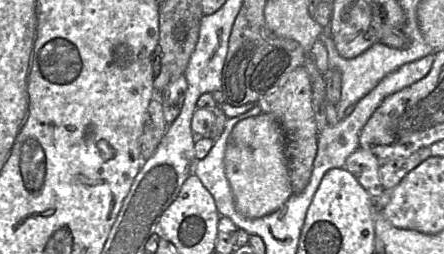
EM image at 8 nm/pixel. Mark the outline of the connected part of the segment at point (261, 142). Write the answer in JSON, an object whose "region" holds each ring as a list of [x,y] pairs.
{"region":[[[268,113],[241,120],[234,126],[227,139],[224,166],[235,209],[245,218],[269,215],[293,194],[286,157],[286,137],[280,123]]]}

